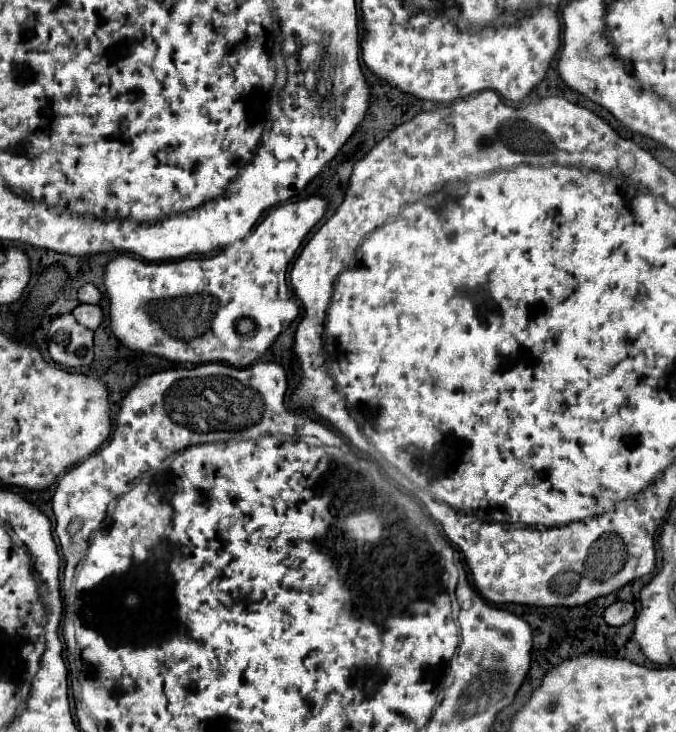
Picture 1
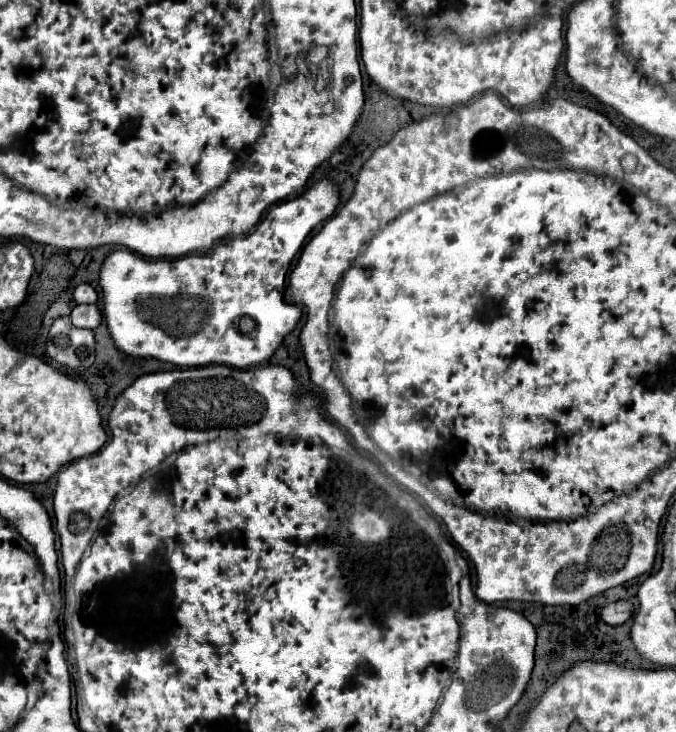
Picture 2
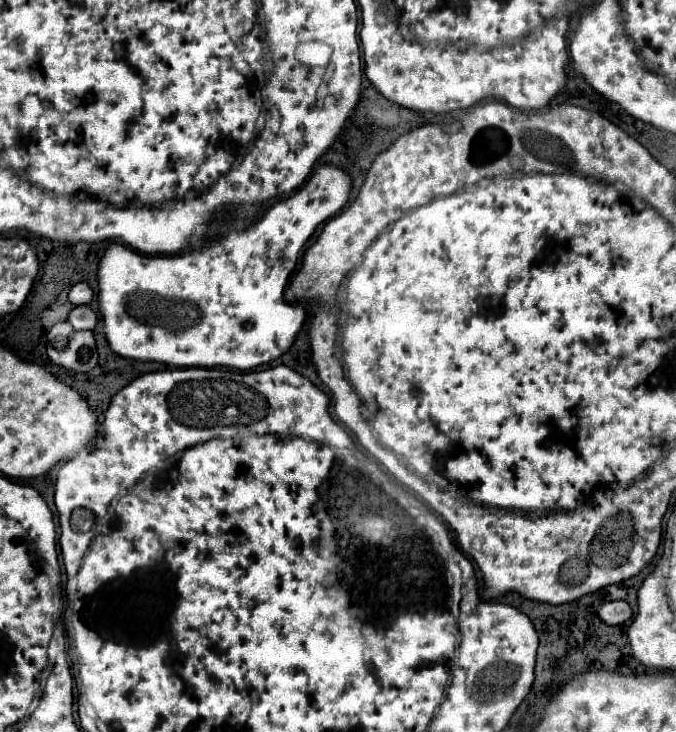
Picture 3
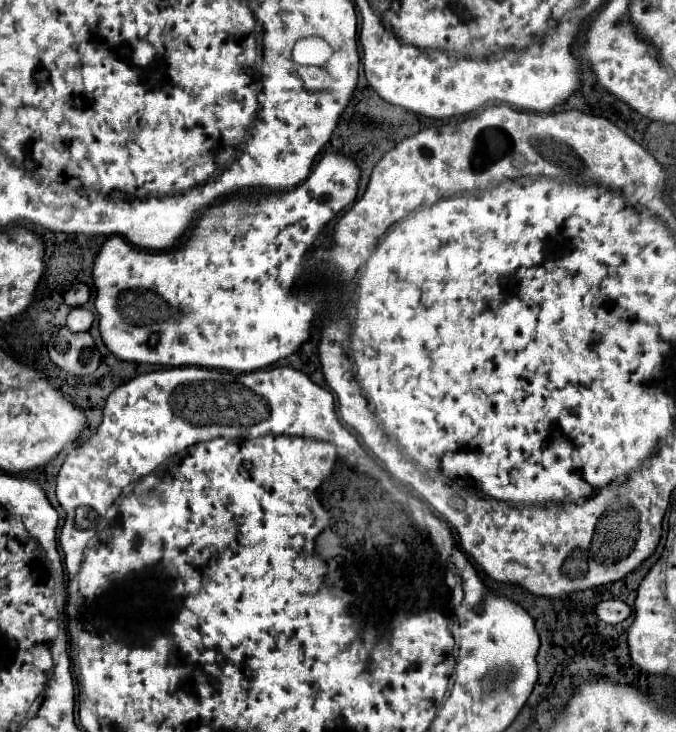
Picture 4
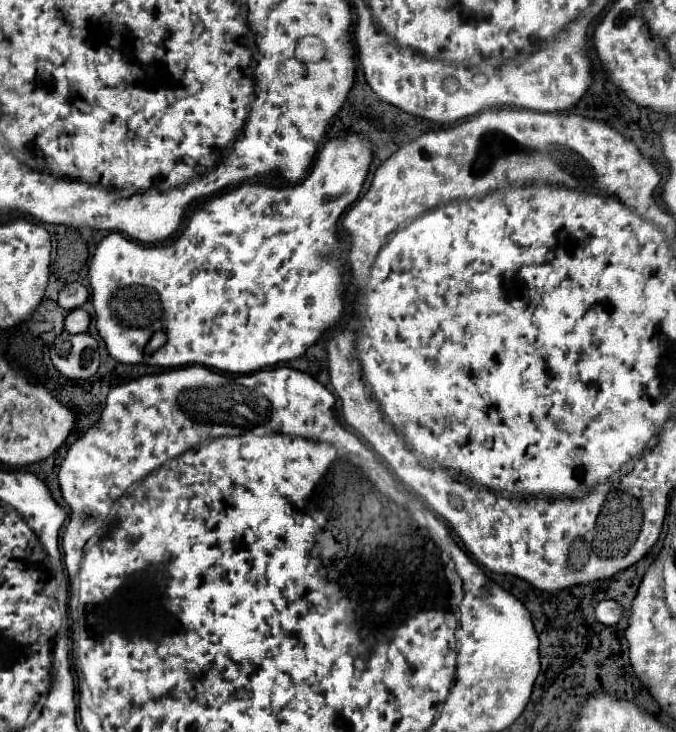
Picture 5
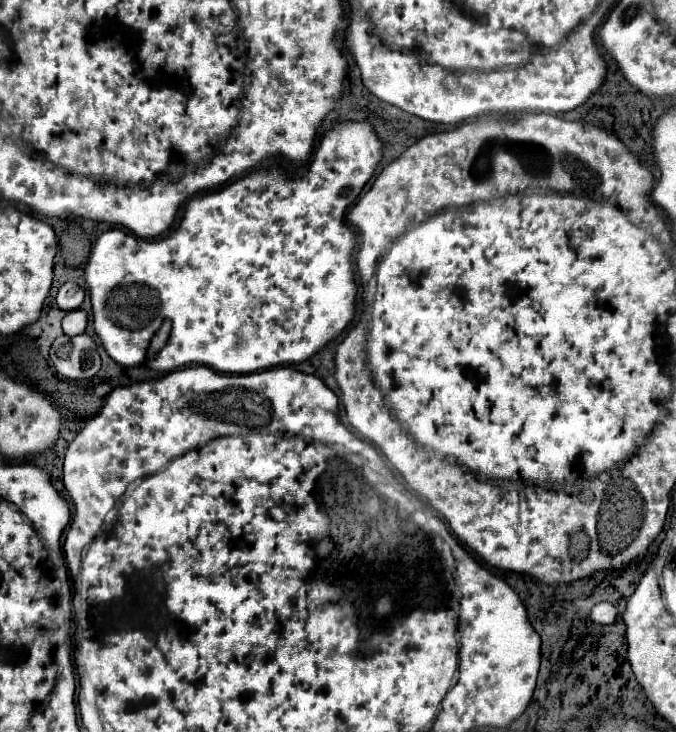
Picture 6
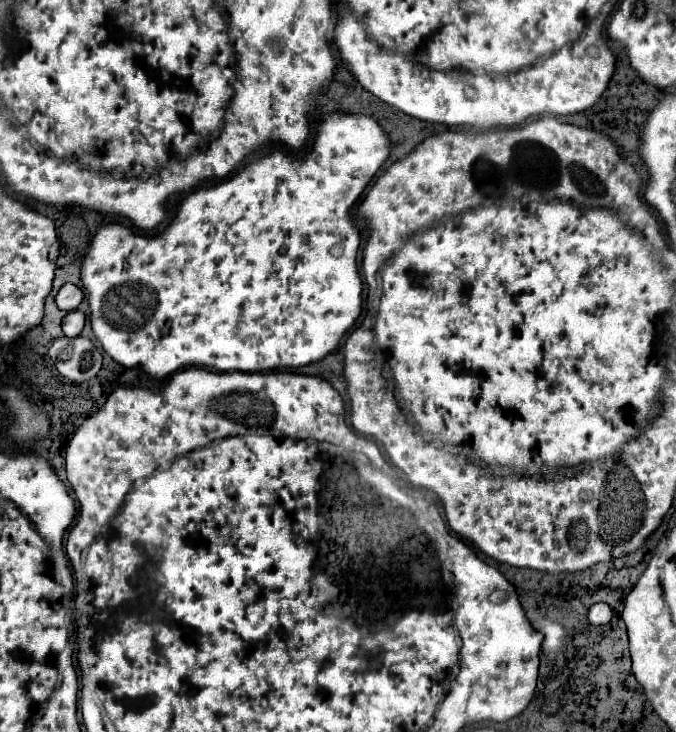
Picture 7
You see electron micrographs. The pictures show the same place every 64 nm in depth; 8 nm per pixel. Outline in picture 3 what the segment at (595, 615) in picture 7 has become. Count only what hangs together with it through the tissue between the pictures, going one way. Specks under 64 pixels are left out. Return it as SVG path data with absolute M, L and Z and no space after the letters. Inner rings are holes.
M614 600L614 602L604 602L598 608L598 616L602 622L610 624L610 626L618 626L624 624L626 620L630 620L632 616L632 608L628 606L628 602L624 600Z

